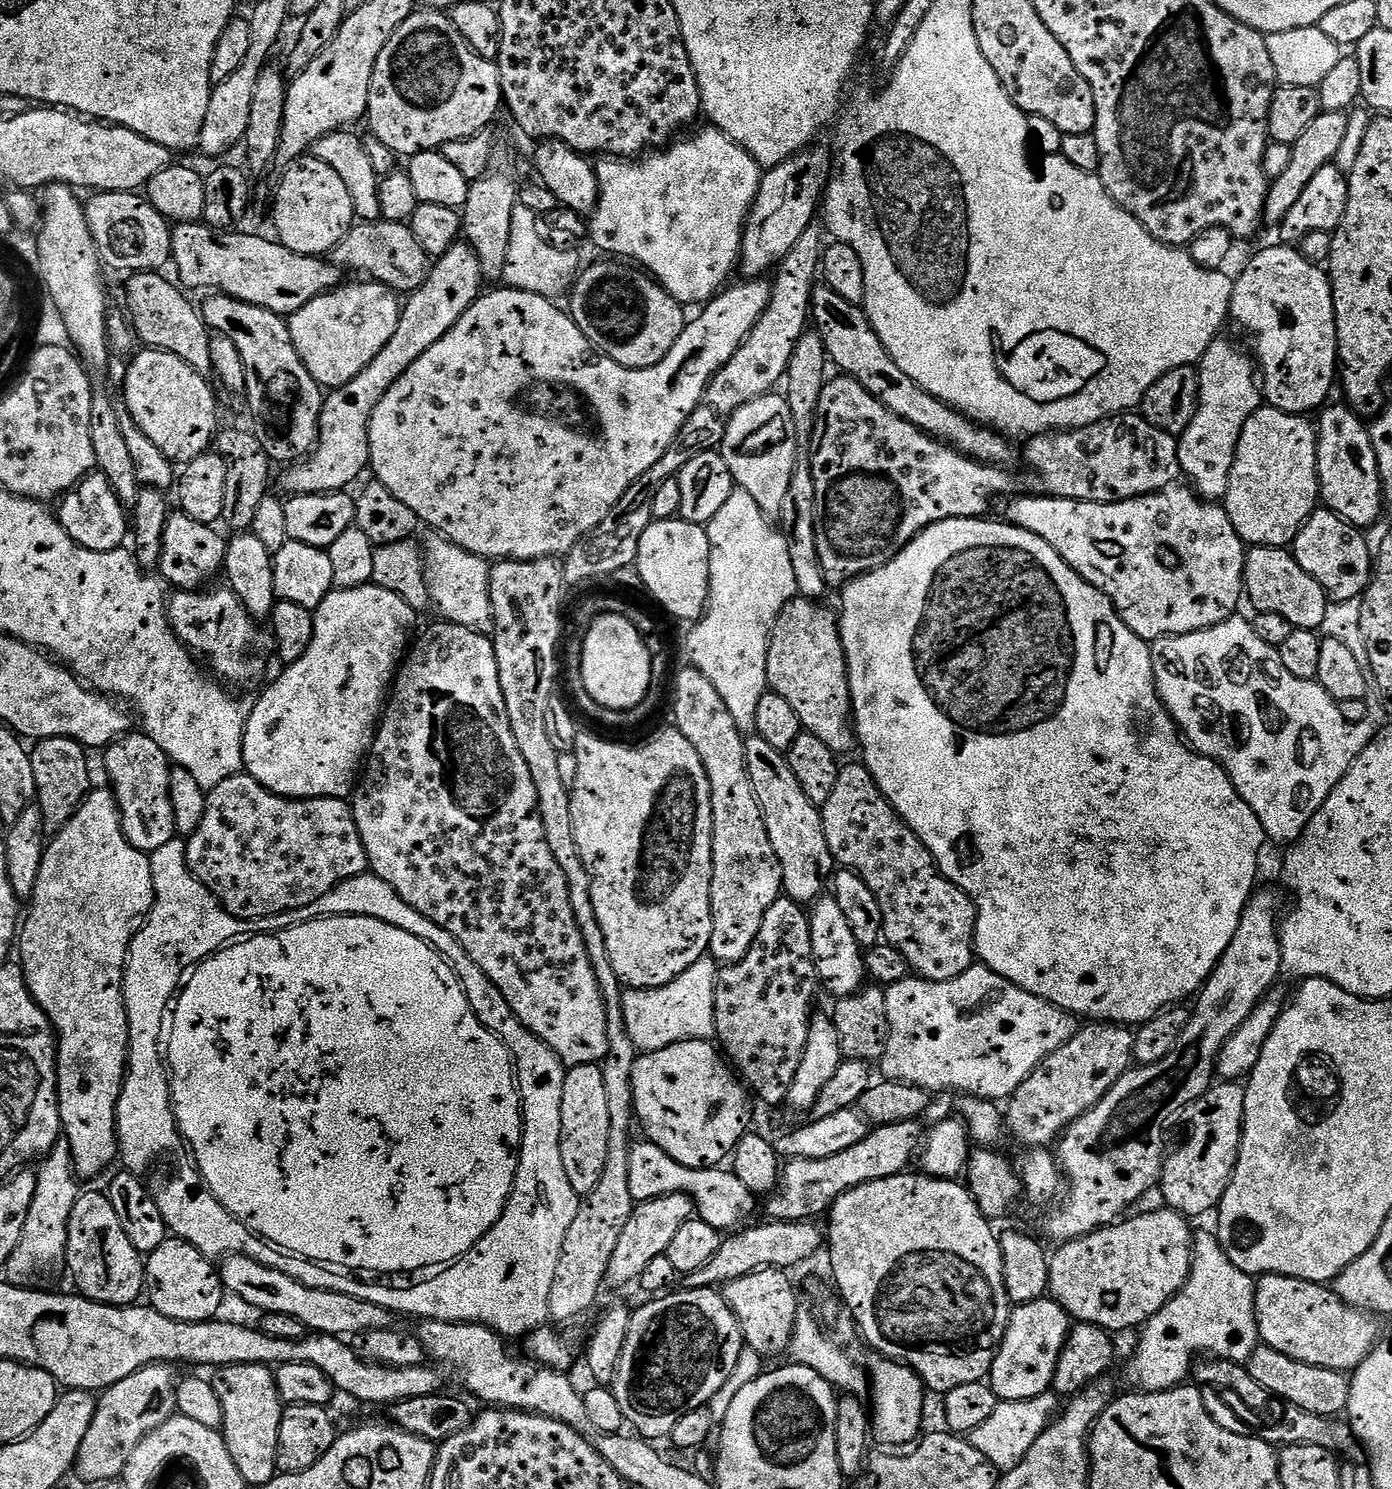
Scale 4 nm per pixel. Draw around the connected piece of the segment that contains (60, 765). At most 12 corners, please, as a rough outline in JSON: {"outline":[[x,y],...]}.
{"outline":[[83,744],[31,749],[44,831],[55,834],[93,791]]}

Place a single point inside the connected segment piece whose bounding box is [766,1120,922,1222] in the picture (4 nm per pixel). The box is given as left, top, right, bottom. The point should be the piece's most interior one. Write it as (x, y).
(807, 1188)

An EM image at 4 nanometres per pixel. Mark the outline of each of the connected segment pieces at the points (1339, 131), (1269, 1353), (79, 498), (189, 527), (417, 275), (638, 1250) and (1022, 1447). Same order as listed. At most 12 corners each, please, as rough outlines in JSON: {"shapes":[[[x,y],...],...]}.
{"shapes":[[[1321,110],[1271,181],[1263,223],[1279,225],[1336,160],[1348,112]],[[1266,1343],[1246,1367],[1269,1394],[1310,1414],[1348,1407],[1345,1373],[1310,1366]],[[99,470],[59,504],[78,546],[109,552],[129,539],[130,516]],[[179,510],[162,534],[158,572],[200,590],[223,573],[228,545]],[[353,223],[331,263],[397,294],[426,282],[411,227]],[[686,1195],[641,1201],[607,1266],[605,1283],[639,1281],[695,1215]],[[1047,1391],[1001,1400],[974,1450],[1001,1473],[1014,1470],[1057,1415]]]}

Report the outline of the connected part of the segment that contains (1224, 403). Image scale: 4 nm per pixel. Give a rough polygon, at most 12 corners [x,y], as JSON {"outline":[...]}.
{"outline":[[1217,338],[1178,437],[1197,496],[1223,501],[1242,426],[1262,407],[1253,357]]}

